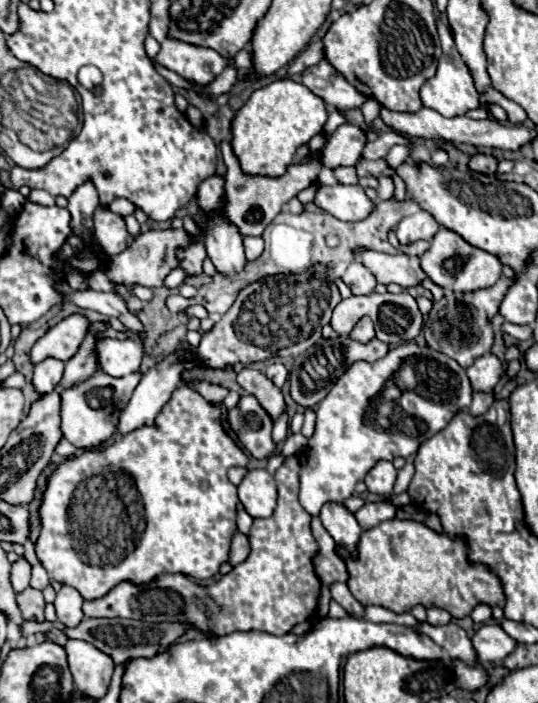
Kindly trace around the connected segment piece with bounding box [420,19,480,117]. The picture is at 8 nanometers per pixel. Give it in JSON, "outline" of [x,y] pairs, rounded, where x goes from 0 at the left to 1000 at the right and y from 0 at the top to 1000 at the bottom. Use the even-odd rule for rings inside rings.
{"outline":[[[825,27],[810,30],[814,36],[814,47],[818,47],[818,58],[822,58],[822,81],[814,87],[814,101],[803,112],[796,112],[788,118],[788,124],[781,124],[781,144],[788,152],[799,152],[807,158],[814,158],[825,166],[848,166],[848,164],[862,164],[874,155],[892,152],[888,144],[888,129],[881,124],[881,112],[870,104],[870,95],[862,92],[855,75],[848,73],[840,47],[833,41],[833,33]]]}

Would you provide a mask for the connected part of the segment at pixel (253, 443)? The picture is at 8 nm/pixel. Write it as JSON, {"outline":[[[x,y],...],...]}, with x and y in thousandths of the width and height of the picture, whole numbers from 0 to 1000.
{"outline":[[[450,562],[442,576],[420,587],[420,602],[472,653],[498,653],[513,639],[506,627],[506,596],[472,562]]]}

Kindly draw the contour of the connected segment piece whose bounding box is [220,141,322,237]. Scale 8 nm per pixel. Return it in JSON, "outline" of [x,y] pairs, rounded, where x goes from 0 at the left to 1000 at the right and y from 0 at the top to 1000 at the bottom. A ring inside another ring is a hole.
{"outline":[[[413,201],[409,206],[416,232],[424,238],[420,260],[416,260],[416,289],[413,289],[413,309],[424,312],[431,320],[442,323],[450,334],[487,334],[494,320],[520,303],[520,294],[535,289],[543,280],[550,280],[561,269],[569,269],[595,246],[599,235],[591,229],[591,220],[580,218],[576,232],[550,232],[532,240],[524,252],[457,252],[442,235],[439,220],[431,218],[431,209],[424,201]]]}

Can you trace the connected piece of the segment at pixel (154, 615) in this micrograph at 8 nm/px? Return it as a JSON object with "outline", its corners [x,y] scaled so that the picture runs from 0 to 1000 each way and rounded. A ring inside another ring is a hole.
{"outline":[[[546,647],[532,650],[509,673],[517,690],[517,721],[498,738],[472,738],[465,752],[465,789],[398,832],[364,832],[346,818],[297,818],[275,832],[223,829],[201,846],[156,855],[152,869],[164,879],[260,881],[279,886],[349,886],[361,898],[424,903],[435,898],[494,898],[528,903],[546,889],[576,881],[591,869],[595,824],[584,815],[591,772],[576,755],[576,733],[554,716],[558,659]]]}

